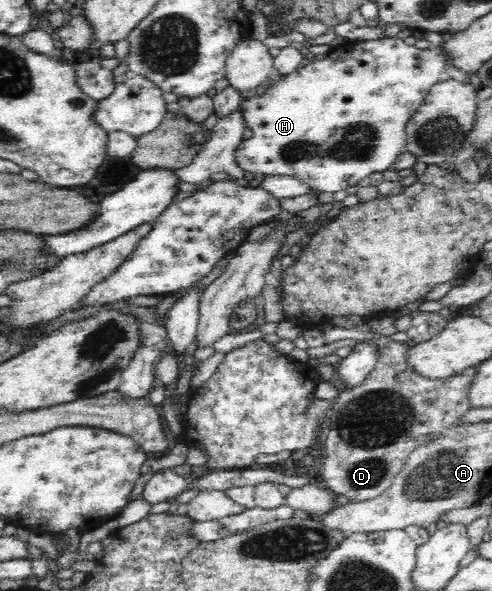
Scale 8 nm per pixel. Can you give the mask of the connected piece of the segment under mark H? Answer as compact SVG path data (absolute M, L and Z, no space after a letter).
M383 38L383 40L369 41L348 41L342 45L332 47L323 60L312 61L309 57L308 64L298 66L295 70L282 75L279 81L275 81L273 85L262 96L248 96L246 94L245 101L245 119L247 119L246 137L237 148L237 163L241 165L244 171L259 172L264 175L293 175L307 183L313 191L317 192L337 192L337 190L345 190L349 186L359 184L369 174L373 172L385 172L392 168L395 160L406 152L406 122L411 115L422 105L425 97L429 95L431 88L438 84L443 78L445 69L453 66L453 55L449 49L445 47L437 47L425 43L418 45L406 45L403 39Z

